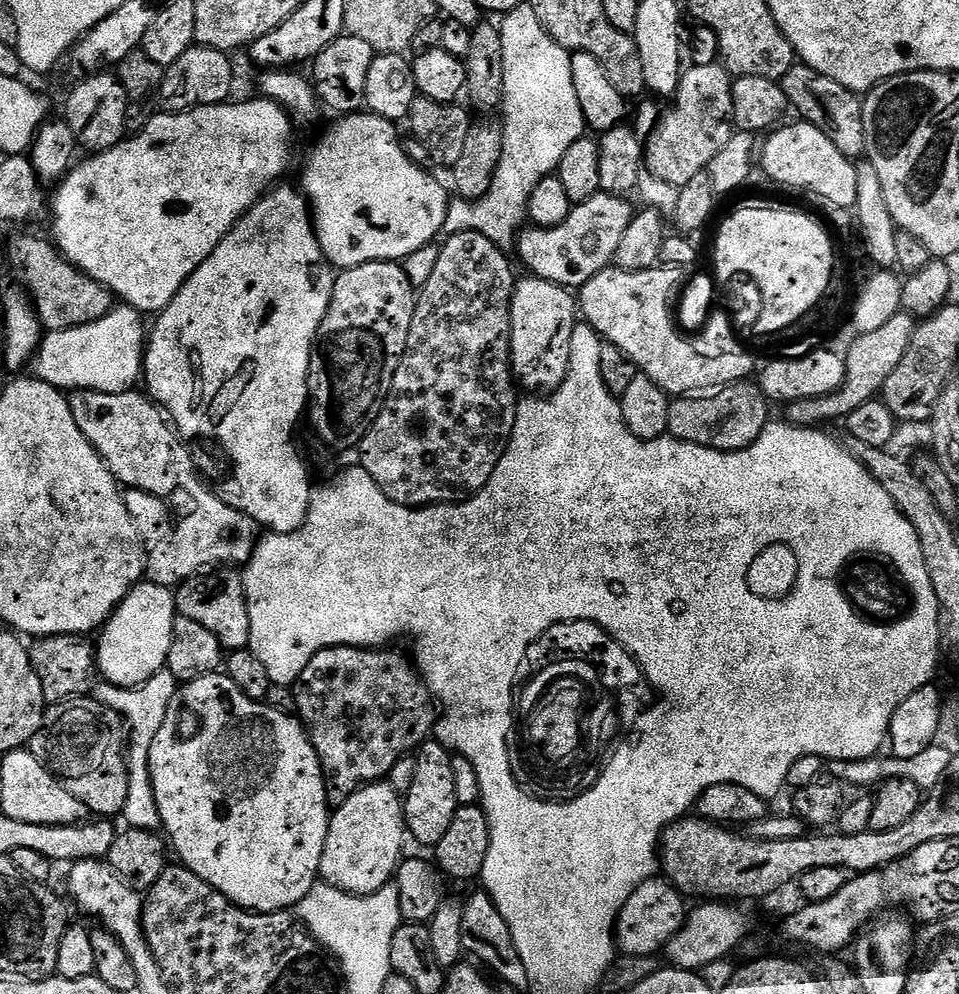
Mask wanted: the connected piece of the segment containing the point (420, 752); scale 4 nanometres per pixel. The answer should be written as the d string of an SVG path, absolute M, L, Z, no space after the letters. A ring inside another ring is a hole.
M429 738L416 749L412 765L412 781L407 792L403 793L404 826L409 837L412 836L420 844L425 844L428 850L435 849L438 842L442 842L446 830L450 830L450 822L454 822L454 814L458 807L456 801L456 768L452 765L453 753L449 752L439 740Z

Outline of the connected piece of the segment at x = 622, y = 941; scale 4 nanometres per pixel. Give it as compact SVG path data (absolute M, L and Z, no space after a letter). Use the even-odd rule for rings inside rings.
M653 878L642 882L630 902L622 906L618 921L618 948L625 956L654 956L667 949L668 943L684 929L686 919L685 897L664 878Z

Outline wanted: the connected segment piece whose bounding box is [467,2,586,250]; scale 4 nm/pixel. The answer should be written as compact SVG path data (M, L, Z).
M521 2L514 11L507 13L499 21L502 34L502 66L504 67L504 98L502 101L502 127L504 129L504 153L498 162L489 192L471 205L468 212L467 227L473 232L490 238L498 247L505 250L513 247L518 233L528 220L528 203L530 194L534 194L534 186L559 169L566 150L574 146L585 135L586 125L582 106L578 106L578 94L574 94L574 78L572 77L572 57L538 22L538 14L534 14L531 3Z

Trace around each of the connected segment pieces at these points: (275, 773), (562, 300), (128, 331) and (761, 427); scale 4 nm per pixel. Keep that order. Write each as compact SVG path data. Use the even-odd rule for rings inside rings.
M213 674L189 680L179 689L178 698L170 702L166 710L166 722L162 722L162 730L158 730L154 737L154 746L150 746L150 778L154 786L154 798L158 802L160 823L174 852L176 847L176 852L180 855L179 863L198 874L198 878L218 890L231 904L235 904L237 908L247 908L250 912L282 912L295 909L302 902L302 898L310 894L320 874L330 805L326 798L324 771L318 762L318 754L308 739L305 725L301 724L296 716L278 714L278 710L268 707L267 704L246 698L246 694L242 694L242 690L234 686L227 674Z
M517 279L512 290L512 374L523 391L525 388L540 392L536 394L551 394L568 373L570 338L578 323L578 300L569 289L559 288L549 280L527 279Z
M113 307L102 318L77 328L48 332L34 357L35 375L61 390L130 392L142 376L146 351L145 317L135 308Z
M741 382L711 394L693 394L673 399L670 403L668 435L673 440L713 448L719 452L740 452L750 447L770 423L770 401L759 383Z

